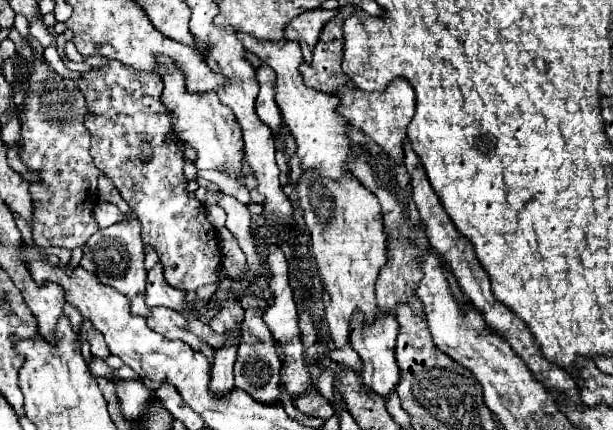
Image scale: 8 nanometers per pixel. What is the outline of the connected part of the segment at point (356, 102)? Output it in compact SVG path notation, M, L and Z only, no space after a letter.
M406 78L392 80L392 84L388 84L384 92L364 92L360 88L342 86L336 96L340 98L338 112L350 124L354 124L356 128L362 128L362 132L366 132L374 142L378 142L380 148L384 148L390 154L390 158L394 158L394 162L402 162L404 158L402 142L406 138L406 128L416 108L416 94L414 94L414 88L406 82Z

